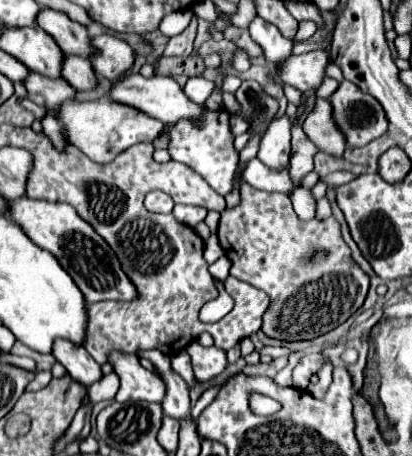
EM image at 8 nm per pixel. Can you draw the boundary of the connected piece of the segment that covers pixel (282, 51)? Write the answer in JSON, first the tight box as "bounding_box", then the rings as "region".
{"bounding_box":[249,16,293,66],"region":[[[259,16],[255,18],[255,22],[249,24],[249,34],[263,48],[265,58],[267,58],[267,62],[271,66],[275,66],[277,62],[285,60],[291,54],[293,42],[287,40],[287,38],[283,38],[273,24],[267,24]]]}

